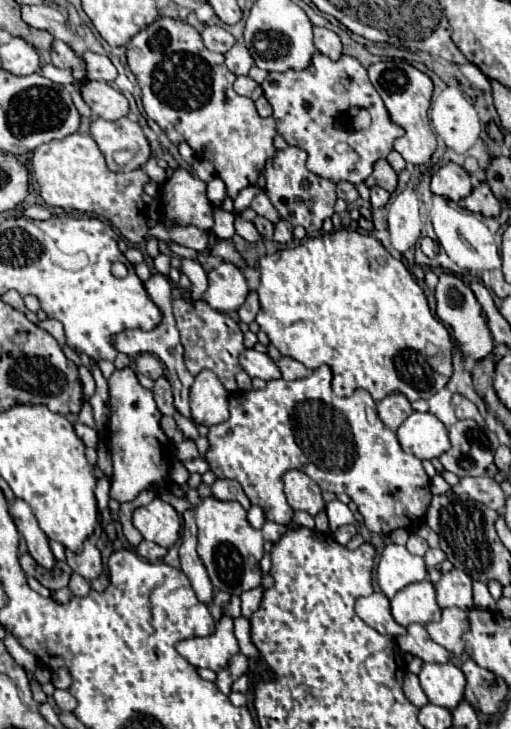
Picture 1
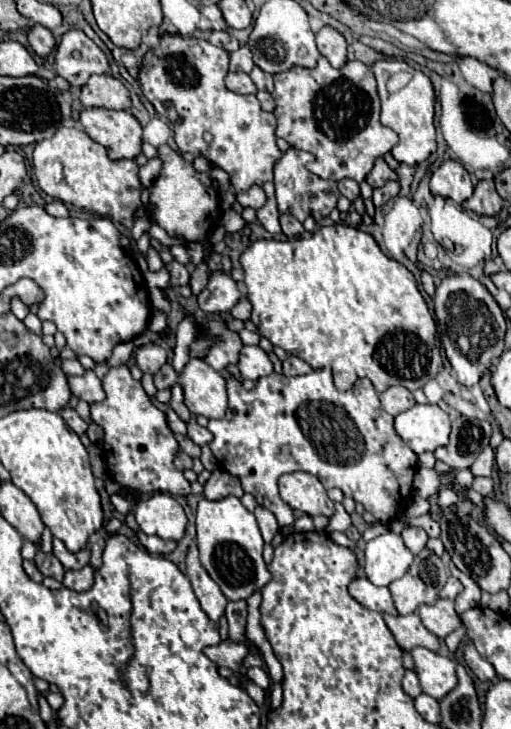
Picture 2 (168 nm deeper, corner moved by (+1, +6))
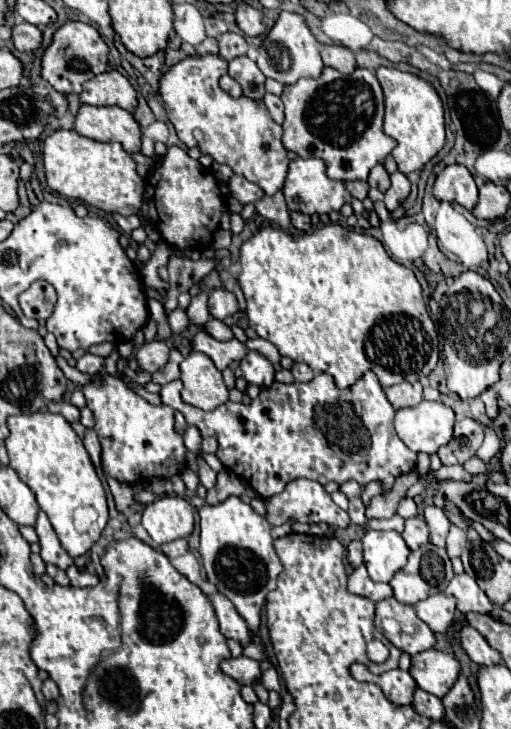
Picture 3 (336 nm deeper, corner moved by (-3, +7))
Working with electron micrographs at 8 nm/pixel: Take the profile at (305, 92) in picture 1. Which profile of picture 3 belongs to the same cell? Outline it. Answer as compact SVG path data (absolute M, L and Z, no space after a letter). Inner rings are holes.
M323 68L319 78L301 78L283 88L285 104L283 146L301 158L317 156L327 166L331 180L367 180L375 164L383 164L397 142L383 132L383 90L367 68L355 68L349 76L335 68Z

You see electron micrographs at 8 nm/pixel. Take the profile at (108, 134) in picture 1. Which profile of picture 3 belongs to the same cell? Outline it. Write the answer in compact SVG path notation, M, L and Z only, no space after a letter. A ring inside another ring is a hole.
M83 104L75 116L75 130L97 142L119 142L129 154L141 152L141 128L123 108Z

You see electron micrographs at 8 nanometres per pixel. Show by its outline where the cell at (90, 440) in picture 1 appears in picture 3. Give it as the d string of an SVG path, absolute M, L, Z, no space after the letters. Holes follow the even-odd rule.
M51 402L47 406L47 410L53 412L53 414L61 414L71 424L73 422L79 422L79 408L73 406L73 404L69 404L69 402Z

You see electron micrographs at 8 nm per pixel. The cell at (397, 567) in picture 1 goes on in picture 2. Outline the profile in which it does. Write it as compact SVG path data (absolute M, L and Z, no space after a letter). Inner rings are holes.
M393 531L371 539L365 547L365 575L373 585L389 585L403 577L411 563L413 553Z

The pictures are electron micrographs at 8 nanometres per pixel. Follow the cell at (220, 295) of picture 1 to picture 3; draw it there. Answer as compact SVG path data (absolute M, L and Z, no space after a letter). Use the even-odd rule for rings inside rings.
M215 288L209 292L209 314L217 320L225 320L227 316L235 314L239 310L237 298L233 292L227 292L225 288Z

